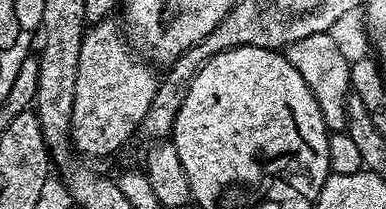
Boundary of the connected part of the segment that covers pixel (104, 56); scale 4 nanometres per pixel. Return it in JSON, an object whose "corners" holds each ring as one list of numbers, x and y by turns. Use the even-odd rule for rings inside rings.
{"corners":[[107,17,87,26,80,45,70,142,75,152,86,157,110,155,139,132,160,82,159,76,154,76,155,68,145,58,135,54,123,28,112,20]]}

